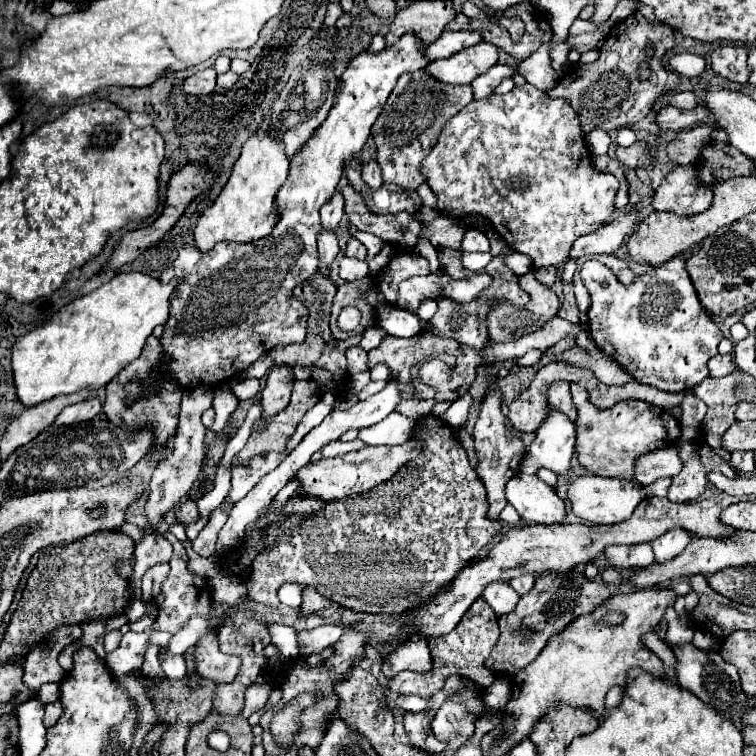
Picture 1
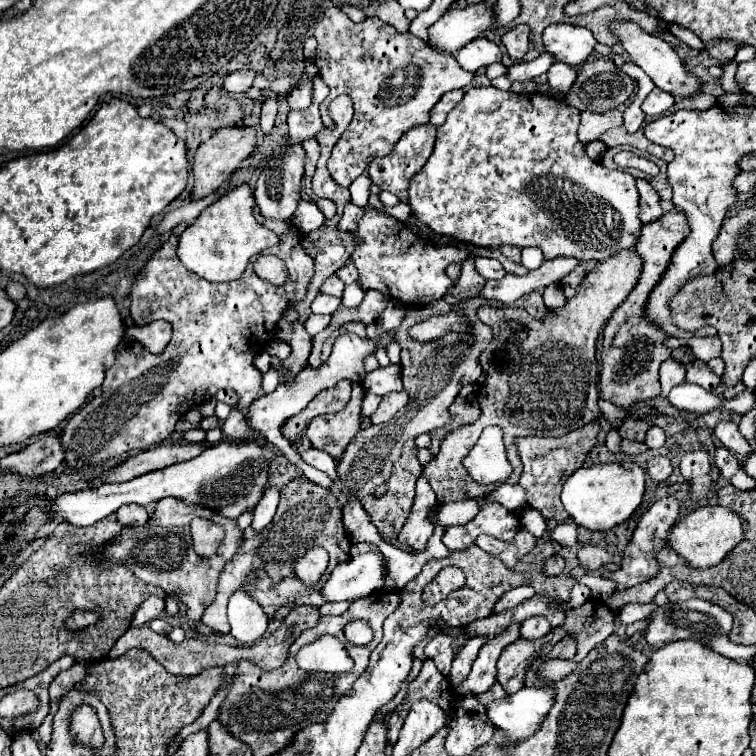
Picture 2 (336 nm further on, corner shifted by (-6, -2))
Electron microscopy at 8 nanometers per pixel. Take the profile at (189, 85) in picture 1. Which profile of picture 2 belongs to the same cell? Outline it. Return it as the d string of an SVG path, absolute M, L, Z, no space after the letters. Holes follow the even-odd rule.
M236 70L236 72L230 72L226 78L224 78L224 90L228 92L244 92L252 86L252 78L254 78L254 70Z

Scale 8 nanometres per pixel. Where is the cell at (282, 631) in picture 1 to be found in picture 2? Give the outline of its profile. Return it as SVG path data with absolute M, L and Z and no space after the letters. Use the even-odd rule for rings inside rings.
M238 588L228 602L228 620L232 636L242 644L252 644L266 632L268 616L264 616L260 604L244 588Z

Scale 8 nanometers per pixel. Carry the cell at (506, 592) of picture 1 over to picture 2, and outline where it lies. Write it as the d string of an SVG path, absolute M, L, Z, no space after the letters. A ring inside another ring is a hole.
M532 616L532 618L526 618L522 624L520 624L520 636L526 638L526 640L534 640L534 638L542 638L544 634L550 632L550 624L544 616Z

